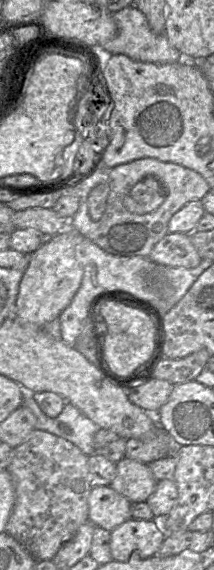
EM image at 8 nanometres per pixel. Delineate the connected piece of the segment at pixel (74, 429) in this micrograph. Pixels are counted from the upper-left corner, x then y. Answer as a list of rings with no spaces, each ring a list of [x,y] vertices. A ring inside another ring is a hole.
[[[26,393],[21,406],[35,415],[36,430],[47,431],[70,441],[87,456],[96,452],[94,436],[101,428],[71,403],[66,402],[62,412],[55,418],[48,417],[40,409],[32,394]]]

